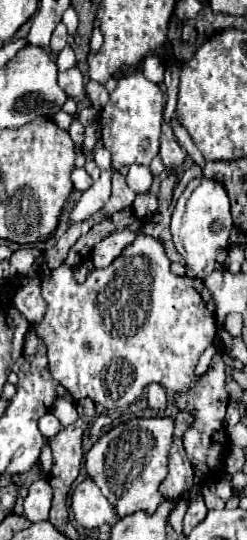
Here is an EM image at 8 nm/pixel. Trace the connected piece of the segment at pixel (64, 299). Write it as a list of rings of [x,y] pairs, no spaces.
[[[137,232],[135,242],[127,246],[111,266],[91,270],[83,284],[73,280],[73,272],[67,266],[59,266],[41,282],[47,312],[43,322],[33,324],[33,332],[47,346],[51,376],[71,394],[75,402],[91,398],[97,408],[111,410],[129,406],[151,382],[161,384],[169,392],[185,392],[195,382],[193,370],[205,348],[215,340],[215,304],[201,280],[175,276],[169,266],[171,262],[163,244]]]

